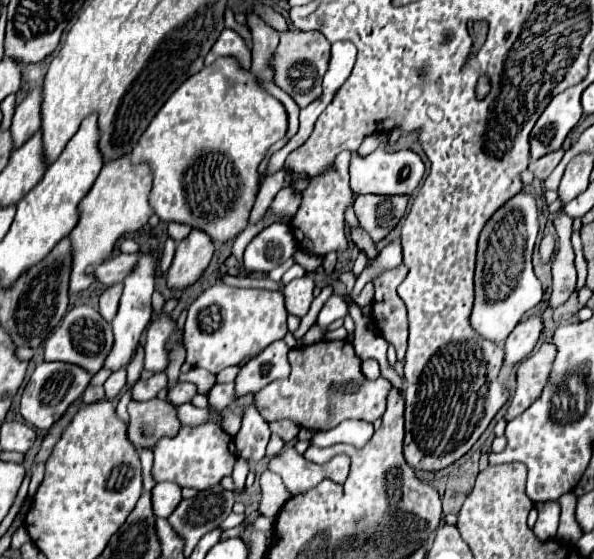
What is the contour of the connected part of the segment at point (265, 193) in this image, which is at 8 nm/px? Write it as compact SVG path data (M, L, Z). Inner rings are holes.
M286 169L274 173L274 175L268 175L268 177L264 179L264 183L260 185L260 191L258 191L258 195L256 195L254 207L252 207L252 211L250 211L250 221L248 221L248 225L254 225L254 223L258 223L258 217L264 217L264 213L266 213L270 201L274 199L274 195L276 195L282 187L286 187L286 185L290 185L290 171L286 171Z

